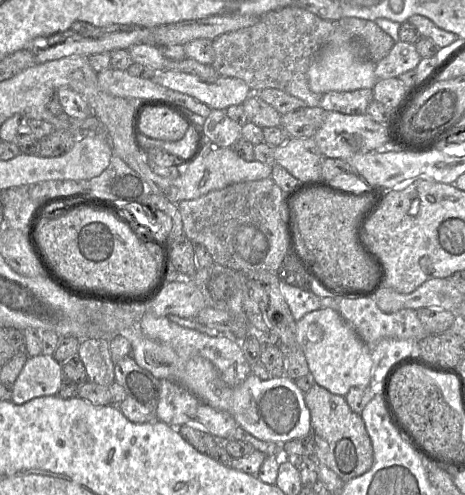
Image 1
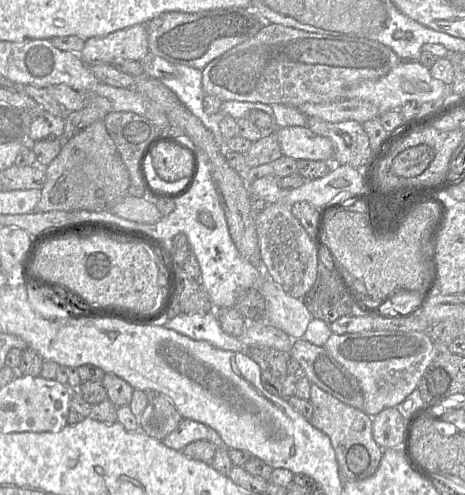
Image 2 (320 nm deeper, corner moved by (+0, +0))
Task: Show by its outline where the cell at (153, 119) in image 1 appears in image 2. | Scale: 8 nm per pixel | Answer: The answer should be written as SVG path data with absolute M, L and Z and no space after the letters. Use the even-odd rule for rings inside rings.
M161 141L151 151L153 165L159 177L167 182L186 178L187 185L194 177L196 163L191 154L178 144Z

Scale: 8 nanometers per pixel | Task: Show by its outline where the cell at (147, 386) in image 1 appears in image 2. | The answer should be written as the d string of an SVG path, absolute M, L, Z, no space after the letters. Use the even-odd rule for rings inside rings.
M146 391L147 406L139 417L139 430L157 440L163 440L175 430L183 417L164 394Z

